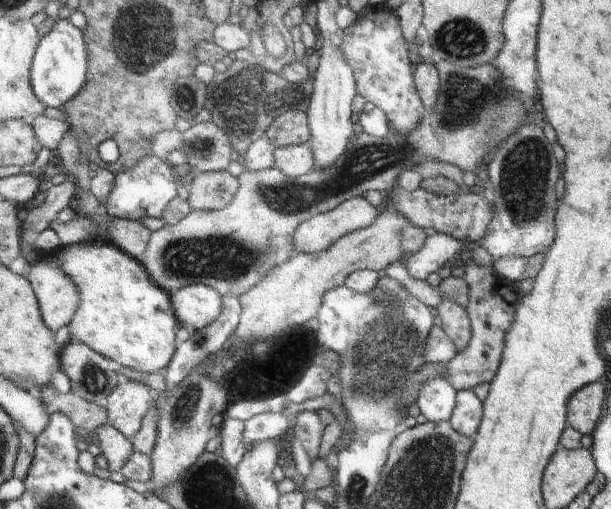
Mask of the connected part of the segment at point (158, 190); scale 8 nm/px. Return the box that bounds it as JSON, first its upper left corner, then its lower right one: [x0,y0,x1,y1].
[108,154,179,221]

